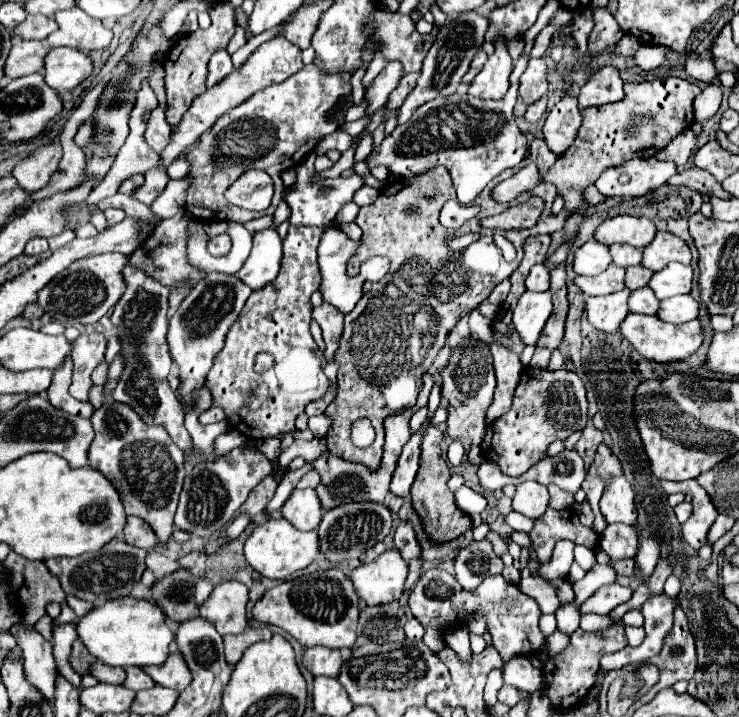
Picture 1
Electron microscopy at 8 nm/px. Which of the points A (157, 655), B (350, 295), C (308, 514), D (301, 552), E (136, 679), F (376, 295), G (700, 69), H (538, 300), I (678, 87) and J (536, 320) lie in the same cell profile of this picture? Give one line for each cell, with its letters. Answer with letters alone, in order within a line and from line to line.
A
B
C
D
E
F
G
H J
I

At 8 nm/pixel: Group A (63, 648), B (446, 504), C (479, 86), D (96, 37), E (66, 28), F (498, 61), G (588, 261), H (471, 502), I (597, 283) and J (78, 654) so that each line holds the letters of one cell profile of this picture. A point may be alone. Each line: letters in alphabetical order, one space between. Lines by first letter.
A
B
C F
D E
G
H
I
J

